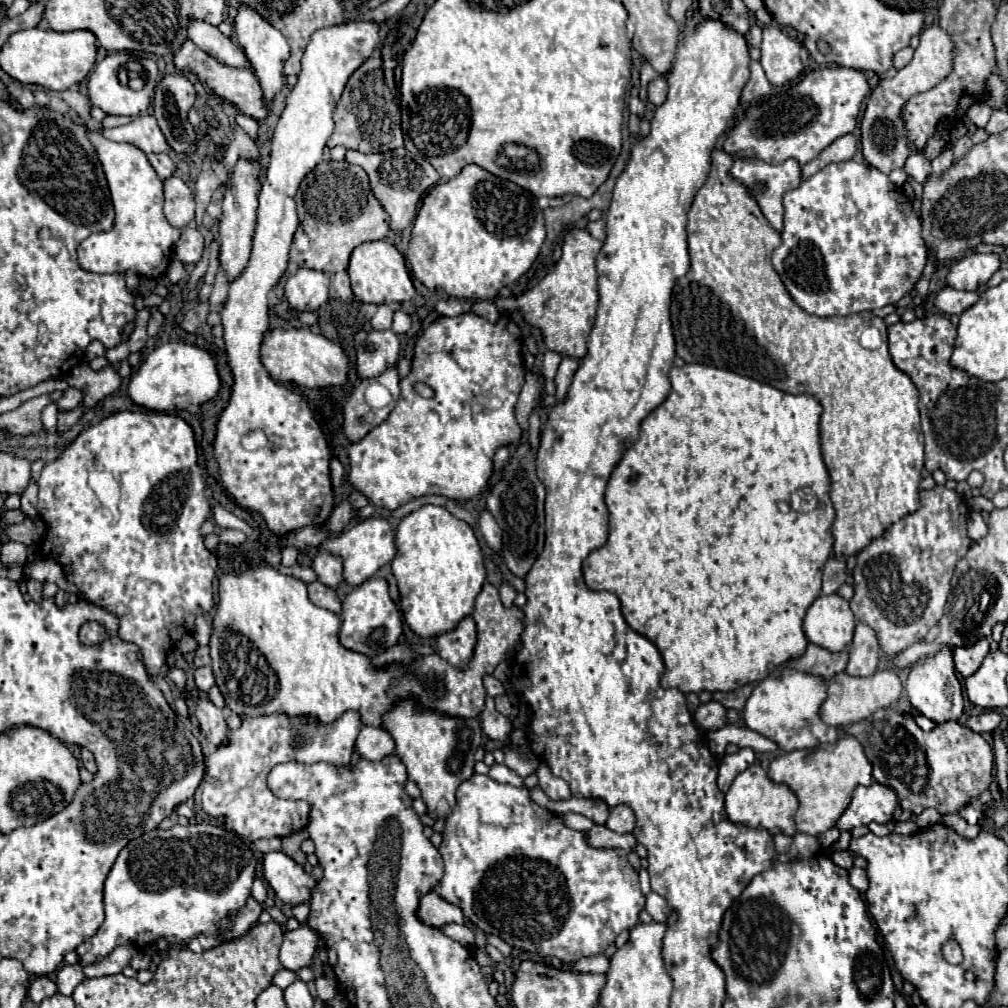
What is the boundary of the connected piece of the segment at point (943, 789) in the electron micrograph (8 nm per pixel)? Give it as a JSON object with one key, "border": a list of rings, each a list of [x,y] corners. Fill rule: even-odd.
{"border":[[[887,708],[843,728],[843,732],[861,742],[873,764],[873,778],[891,786],[899,796],[901,808],[913,814],[921,814],[925,808],[935,808],[939,814],[959,812],[991,784],[991,746],[981,734],[959,722],[951,720],[937,724],[931,732],[923,732],[911,714],[899,714],[895,708]]]}

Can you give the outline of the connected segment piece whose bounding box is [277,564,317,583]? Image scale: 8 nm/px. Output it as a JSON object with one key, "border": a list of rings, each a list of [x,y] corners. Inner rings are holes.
{"border":[[[279,564],[277,568],[282,574],[297,577],[305,583],[311,583],[317,580],[317,576],[311,567],[302,567],[299,564],[285,567],[282,564]]]}

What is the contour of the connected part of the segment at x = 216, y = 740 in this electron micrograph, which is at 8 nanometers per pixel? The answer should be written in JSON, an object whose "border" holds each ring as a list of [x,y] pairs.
{"border":[[[197,700],[195,702],[195,716],[201,724],[201,732],[207,736],[207,740],[213,746],[227,744],[227,722],[225,722],[225,710],[217,708],[211,700]]]}

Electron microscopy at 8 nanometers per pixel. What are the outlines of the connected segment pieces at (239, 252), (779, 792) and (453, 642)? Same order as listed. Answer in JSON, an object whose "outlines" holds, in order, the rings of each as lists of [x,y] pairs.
{"outlines":[[[[239,160],[233,178],[227,186],[225,198],[223,198],[223,220],[219,222],[219,262],[225,270],[227,282],[231,284],[239,274],[243,274],[249,254],[251,254],[251,240],[255,234],[255,214],[257,214],[257,194],[261,190],[259,182],[259,162],[257,160]]],[[[759,762],[751,764],[745,772],[741,772],[729,792],[725,794],[725,812],[727,818],[735,824],[745,824],[749,828],[767,828],[767,824],[775,826],[781,834],[795,836],[795,812],[797,812],[797,798],[785,784],[775,784],[767,778],[767,772],[761,768]]],[[[471,616],[463,618],[459,626],[451,632],[437,636],[437,654],[445,658],[453,668],[467,668],[473,658],[473,650],[477,644],[477,626]]]]}

